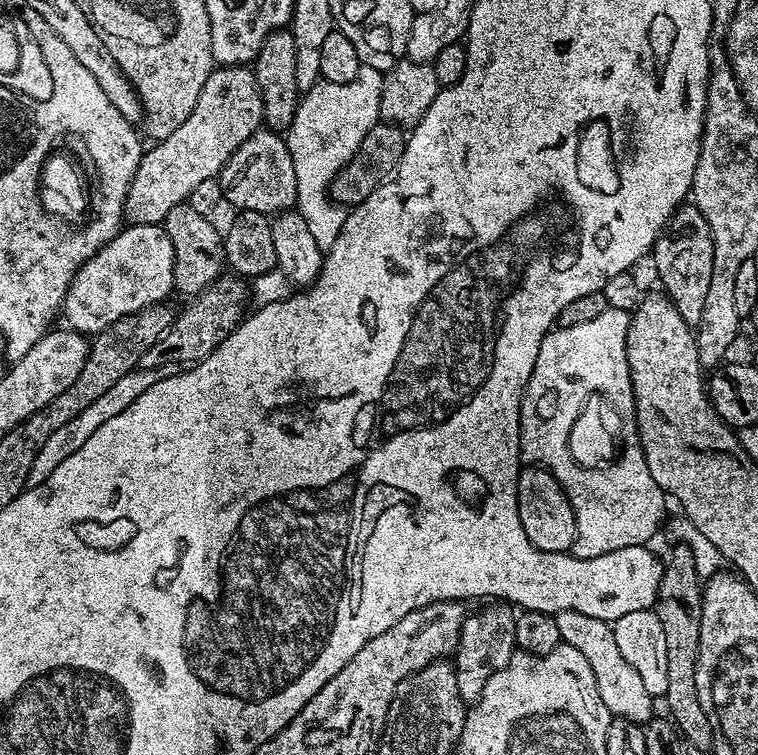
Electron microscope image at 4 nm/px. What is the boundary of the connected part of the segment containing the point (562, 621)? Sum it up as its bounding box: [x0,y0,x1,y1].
[555,610,654,726]

